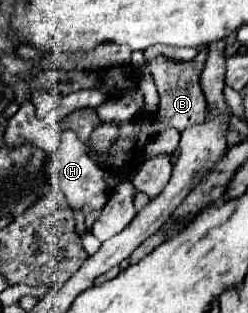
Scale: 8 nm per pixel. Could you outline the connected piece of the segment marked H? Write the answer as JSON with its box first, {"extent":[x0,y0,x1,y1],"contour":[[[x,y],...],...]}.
{"extent":[47,132,109,214],"contour":[[[73,132],[61,134],[61,148],[53,156],[49,156],[47,172],[49,172],[49,184],[65,194],[65,198],[73,210],[83,210],[85,214],[89,214],[89,212],[101,210],[105,206],[107,192],[109,192],[103,182],[105,172],[97,164],[93,164],[85,144],[81,144],[81,140],[77,140],[77,136],[73,136]]]}

